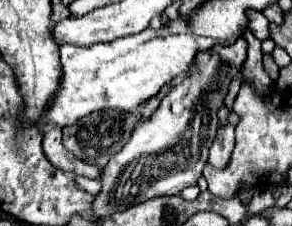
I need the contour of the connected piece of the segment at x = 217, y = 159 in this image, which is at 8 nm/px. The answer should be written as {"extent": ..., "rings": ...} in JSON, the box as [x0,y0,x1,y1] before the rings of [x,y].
{"extent":[209,125,235,169],"rings":[[[227,125],[227,127],[221,127],[217,137],[215,137],[215,143],[211,147],[211,153],[209,153],[209,163],[217,169],[221,167],[227,167],[227,161],[233,153],[233,147],[235,147],[235,127]]]}

